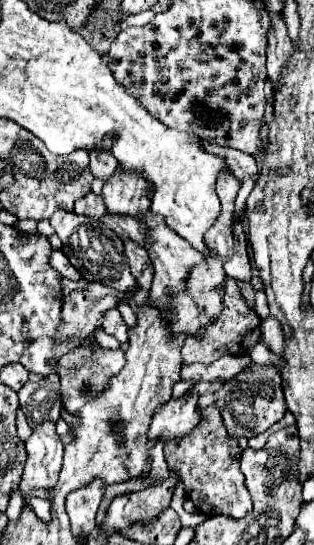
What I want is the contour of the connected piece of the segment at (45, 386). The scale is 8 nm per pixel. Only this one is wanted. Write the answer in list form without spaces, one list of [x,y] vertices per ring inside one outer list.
[[[46,375],[42,377],[38,383],[28,381],[20,391],[18,391],[18,399],[20,399],[20,409],[24,411],[28,425],[32,427],[32,437],[26,441],[26,451],[28,451],[28,459],[26,459],[26,467],[22,473],[22,481],[20,481],[20,489],[26,495],[26,501],[32,505],[34,513],[42,519],[42,521],[50,521],[50,503],[46,499],[38,499],[32,497],[30,491],[38,491],[38,489],[48,489],[54,487],[54,483],[58,481],[58,471],[62,467],[62,451],[64,445],[60,441],[60,437],[56,435],[56,419],[60,417],[60,403],[62,403],[62,393],[60,393],[60,379],[58,375]]]

